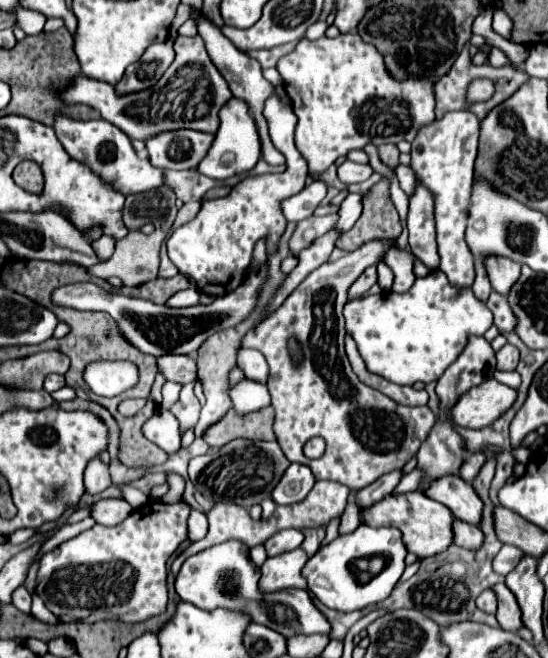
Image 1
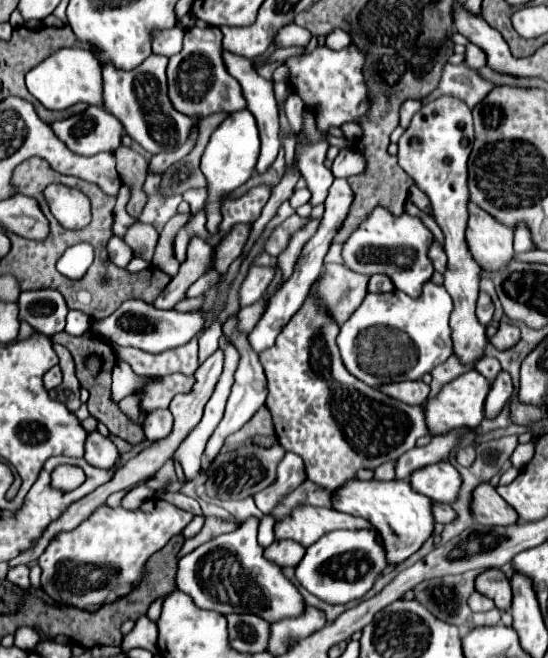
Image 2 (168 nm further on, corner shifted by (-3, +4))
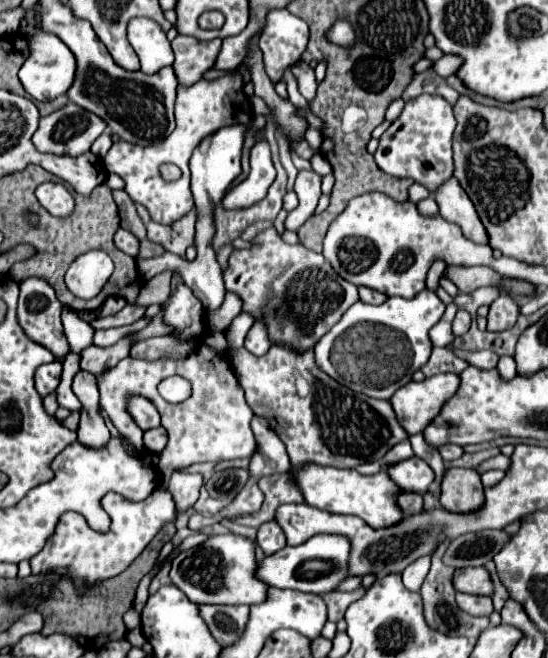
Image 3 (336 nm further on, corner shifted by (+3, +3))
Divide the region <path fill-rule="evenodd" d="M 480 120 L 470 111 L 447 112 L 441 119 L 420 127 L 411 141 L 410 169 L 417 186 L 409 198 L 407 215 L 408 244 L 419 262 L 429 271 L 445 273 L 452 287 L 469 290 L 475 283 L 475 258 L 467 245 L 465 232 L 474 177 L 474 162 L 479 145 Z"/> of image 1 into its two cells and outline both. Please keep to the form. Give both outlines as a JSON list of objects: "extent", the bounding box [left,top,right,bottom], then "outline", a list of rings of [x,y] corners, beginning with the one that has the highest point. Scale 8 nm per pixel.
[{"extent":[410,111,480,290],"outline":[[[470,111],[447,112],[441,119],[420,127],[411,141],[410,169],[417,182],[431,191],[436,224],[436,242],[441,263],[439,270],[445,273],[452,287],[469,290],[475,283],[475,258],[467,245],[465,232],[474,177],[474,162],[479,145],[480,120]]]},{"extent":[407,182,441,271],"outline":[[[417,182],[415,193],[409,198],[407,225],[408,244],[413,255],[429,271],[439,270],[441,259],[437,250],[432,193],[425,190],[420,182]]]}]

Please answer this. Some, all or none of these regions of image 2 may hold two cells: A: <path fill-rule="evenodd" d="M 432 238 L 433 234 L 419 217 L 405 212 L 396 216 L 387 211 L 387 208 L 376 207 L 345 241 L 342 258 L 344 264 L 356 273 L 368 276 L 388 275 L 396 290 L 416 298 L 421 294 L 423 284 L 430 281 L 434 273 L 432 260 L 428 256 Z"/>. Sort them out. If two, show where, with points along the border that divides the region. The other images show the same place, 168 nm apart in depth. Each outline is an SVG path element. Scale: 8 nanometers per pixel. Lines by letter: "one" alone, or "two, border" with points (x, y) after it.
A: one

